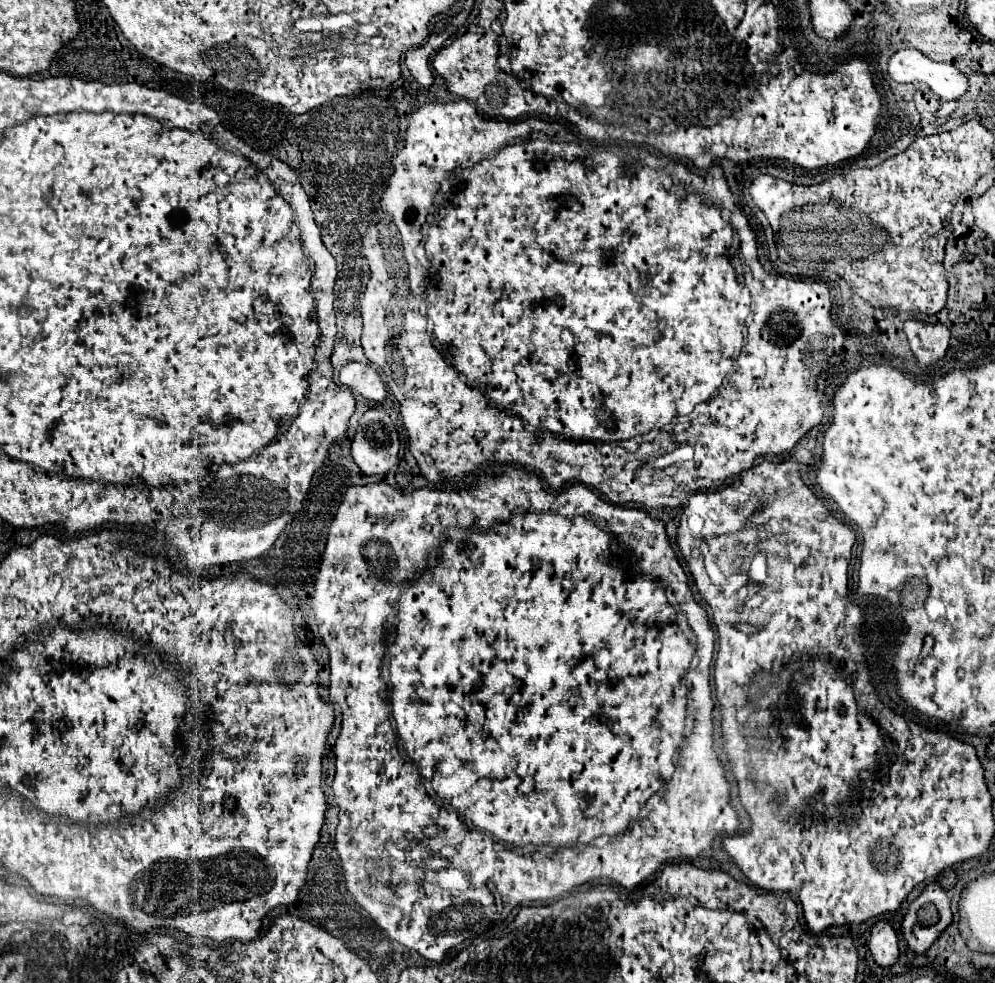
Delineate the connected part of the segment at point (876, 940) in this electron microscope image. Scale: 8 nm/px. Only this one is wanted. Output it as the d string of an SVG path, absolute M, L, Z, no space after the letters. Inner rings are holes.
M878 920L872 926L872 936L870 936L868 948L870 948L870 954L874 956L876 964L892 966L900 956L896 928L886 920Z

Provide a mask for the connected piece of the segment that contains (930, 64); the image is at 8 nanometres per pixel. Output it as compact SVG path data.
M904 48L890 56L888 74L902 84L928 84L934 94L946 100L956 100L968 90L968 80L958 68L944 62L934 62L920 50Z

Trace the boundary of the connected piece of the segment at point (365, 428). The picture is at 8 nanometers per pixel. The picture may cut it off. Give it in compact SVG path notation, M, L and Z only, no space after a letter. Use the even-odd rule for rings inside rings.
M368 408L352 438L352 458L366 476L386 474L398 460L398 430L382 408Z

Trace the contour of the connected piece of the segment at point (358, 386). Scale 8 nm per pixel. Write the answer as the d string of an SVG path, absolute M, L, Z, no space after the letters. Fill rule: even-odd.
M348 362L340 374L340 384L352 388L354 392L360 392L364 398L372 402L382 402L386 398L386 384L380 378L378 370L374 370L368 364L360 362Z

